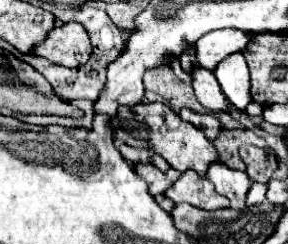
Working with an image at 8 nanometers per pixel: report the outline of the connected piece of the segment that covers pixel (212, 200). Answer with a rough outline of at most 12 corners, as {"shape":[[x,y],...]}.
{"shape":[[185,171],[165,191],[175,203],[205,211],[227,209],[227,197],[195,171]]}

